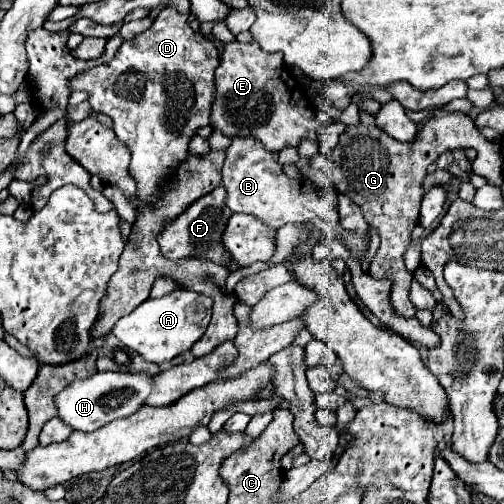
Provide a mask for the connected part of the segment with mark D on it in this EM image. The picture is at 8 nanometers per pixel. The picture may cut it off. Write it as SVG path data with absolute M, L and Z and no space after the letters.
M165 8L153 20L153 26L131 42L123 42L115 58L103 66L79 72L69 80L71 92L83 90L89 94L87 102L95 112L113 118L117 138L131 150L131 174L137 180L137 194L145 202L151 202L159 194L159 186L167 176L175 172L175 166L187 156L187 144L199 126L211 124L211 106L215 100L215 68L219 66L219 50L213 40L201 32L195 32L187 22L187 16L175 14Z

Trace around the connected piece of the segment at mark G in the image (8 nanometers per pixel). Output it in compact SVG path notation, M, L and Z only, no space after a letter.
M435 110L435 114L423 124L423 128L417 132L413 142L397 142L395 138L387 136L383 130L379 130L377 126L365 126L365 124L357 124L357 126L347 126L347 130L341 134L339 144L333 148L331 152L331 166L335 168L345 168L345 174L339 174L341 178L345 176L345 188L337 188L341 194L349 196L363 212L365 222L373 228L377 228L379 238L381 238L381 246L371 262L369 274L373 278L385 278L391 282L391 292L389 298L393 308L405 316L410 318L416 315L417 308L411 304L409 300L409 286L411 286L411 272L405 268L405 260L403 254L411 242L411 230L419 224L419 208L421 208L421 196L423 196L423 180L427 176L427 168L443 154L443 152L451 152L453 150L467 150L472 148L477 155L472 163L472 171L480 176L485 176L490 184L503 184L503 160L501 160L501 148L489 140L483 138L483 134L475 128L473 120L463 114L463 112L449 112L449 110Z

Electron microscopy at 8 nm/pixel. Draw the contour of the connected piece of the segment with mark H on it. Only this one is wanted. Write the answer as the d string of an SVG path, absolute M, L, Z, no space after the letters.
M97 372L91 378L75 380L71 386L67 386L63 392L57 394L57 406L59 406L59 418L67 422L71 428L81 432L93 432L101 426L127 418L135 414L141 406L145 406L145 400L155 390L155 376L149 372Z

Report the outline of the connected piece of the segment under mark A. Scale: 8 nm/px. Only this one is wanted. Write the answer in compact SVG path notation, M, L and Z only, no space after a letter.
M173 290L161 298L149 298L139 304L131 314L113 326L113 334L131 350L137 350L147 362L165 364L175 356L187 352L205 332L211 320L211 300L203 294L189 290Z

